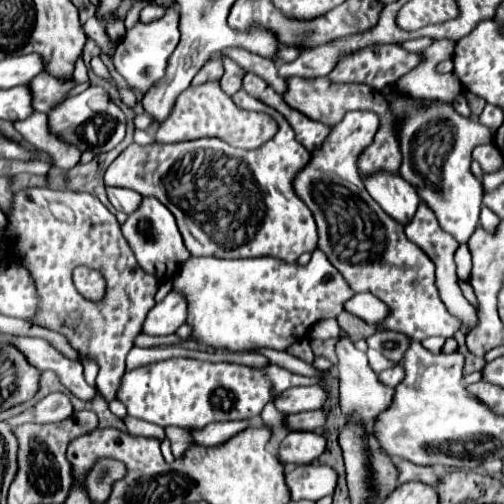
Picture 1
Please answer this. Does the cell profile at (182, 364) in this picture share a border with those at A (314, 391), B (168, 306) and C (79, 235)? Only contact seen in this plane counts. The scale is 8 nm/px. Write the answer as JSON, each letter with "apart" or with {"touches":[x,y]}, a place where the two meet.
{"A":{"touches":[297,386]},"B":"apart","C":{"touches":[120,384]}}

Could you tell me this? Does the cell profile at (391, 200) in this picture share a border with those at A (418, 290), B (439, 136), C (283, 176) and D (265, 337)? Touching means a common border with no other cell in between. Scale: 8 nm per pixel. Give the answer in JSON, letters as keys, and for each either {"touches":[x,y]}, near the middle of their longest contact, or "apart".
{"A":{"touches":[378,204]},"B":{"touches":[411,185]},"C":"apart","D":"apart"}

